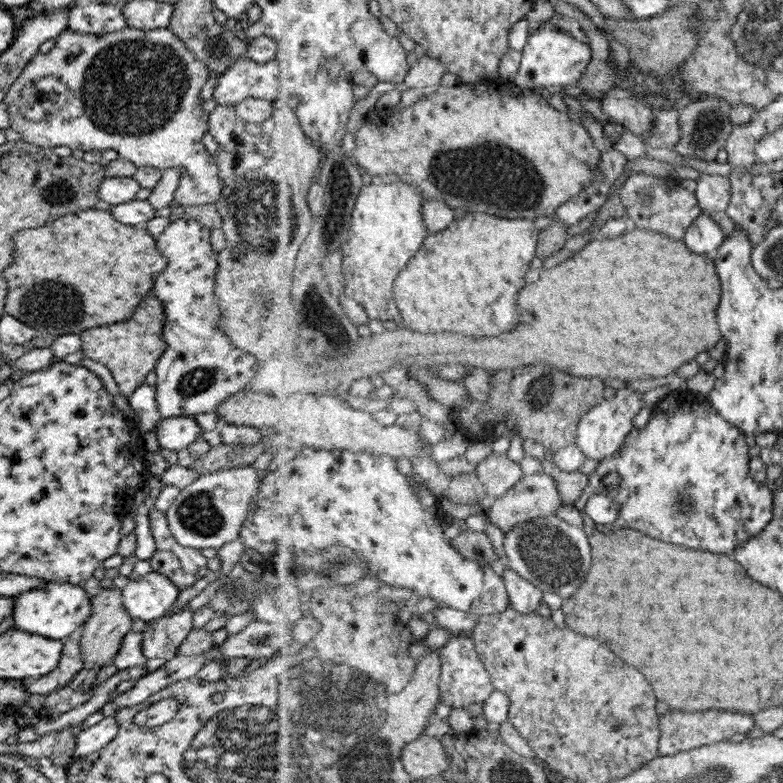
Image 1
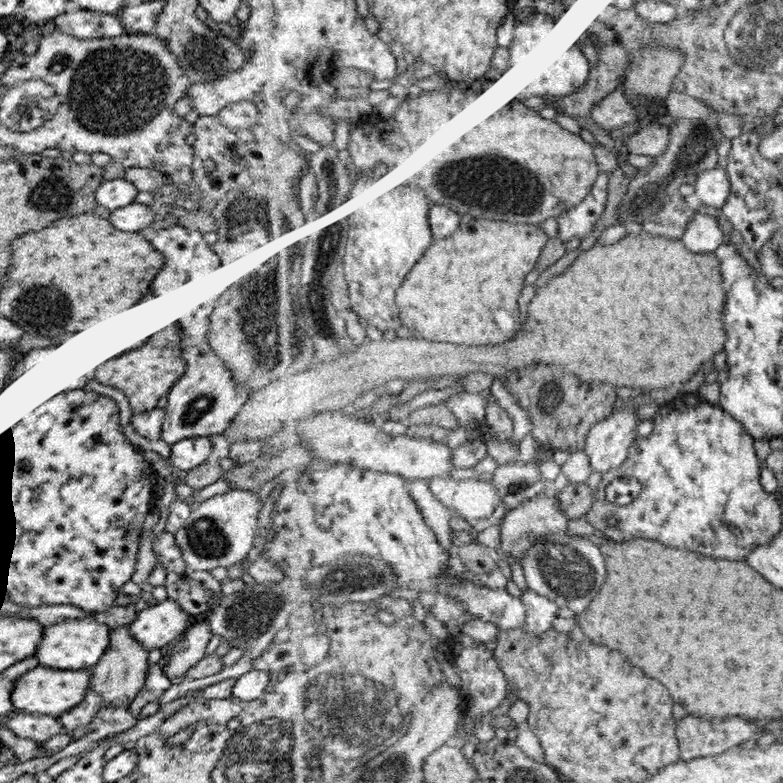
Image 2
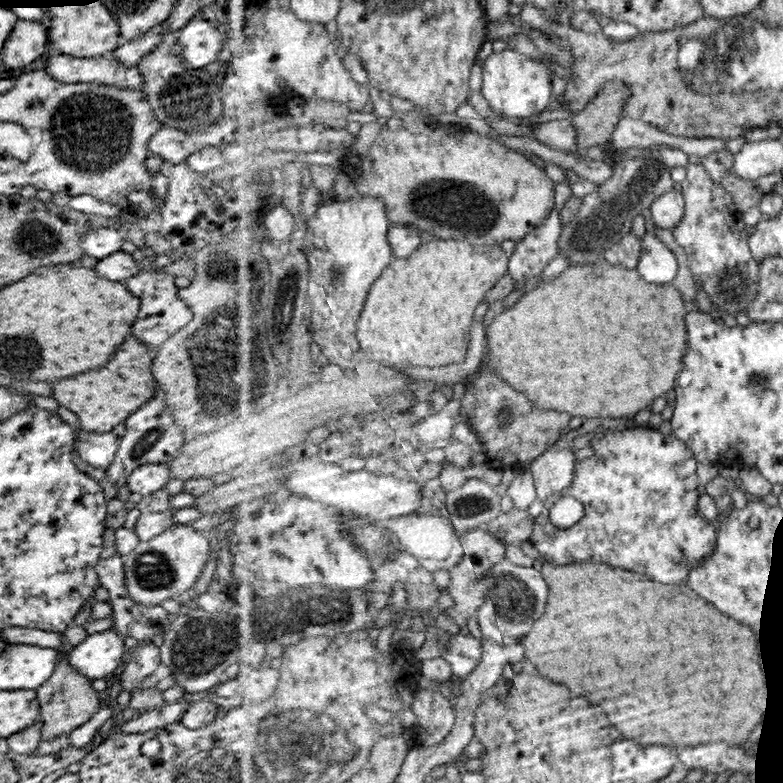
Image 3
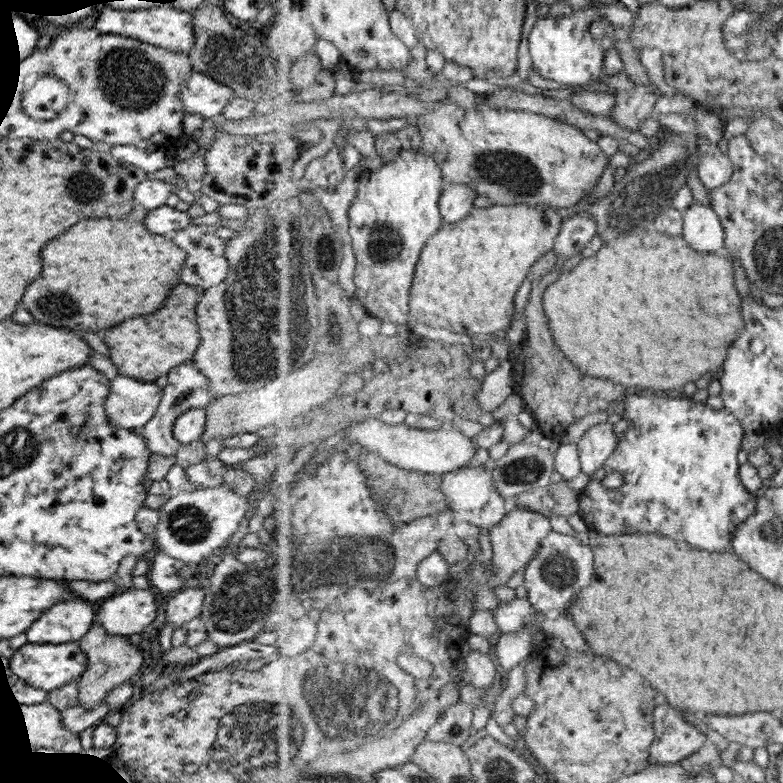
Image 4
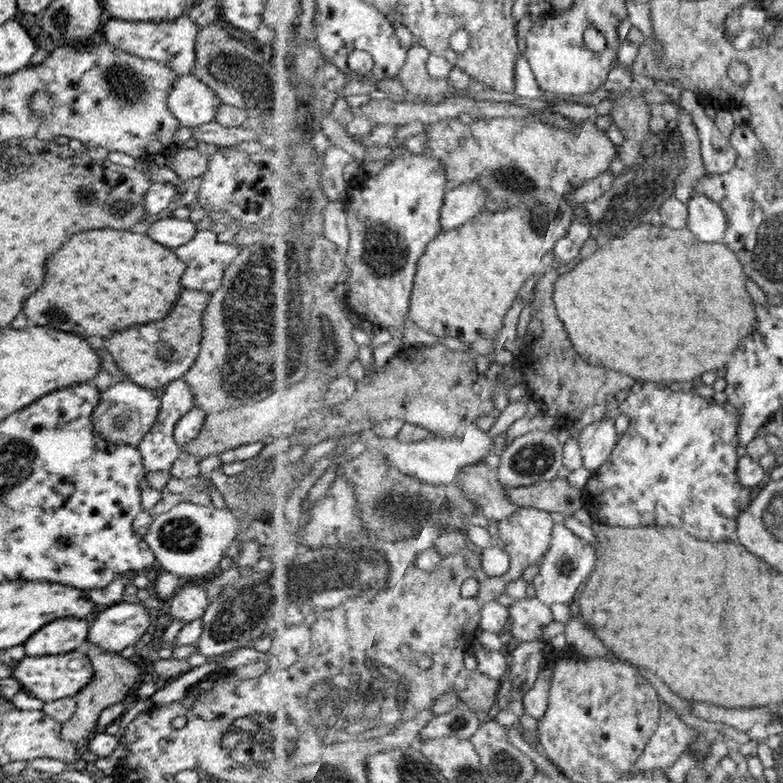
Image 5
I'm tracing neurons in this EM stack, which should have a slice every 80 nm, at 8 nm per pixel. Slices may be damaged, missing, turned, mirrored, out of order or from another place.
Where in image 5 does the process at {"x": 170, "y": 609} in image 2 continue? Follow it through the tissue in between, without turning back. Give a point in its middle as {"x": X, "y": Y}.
{"x": 114, "y": 628}

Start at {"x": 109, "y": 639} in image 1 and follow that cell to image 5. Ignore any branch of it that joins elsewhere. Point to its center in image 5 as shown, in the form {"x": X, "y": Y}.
{"x": 113, "y": 676}

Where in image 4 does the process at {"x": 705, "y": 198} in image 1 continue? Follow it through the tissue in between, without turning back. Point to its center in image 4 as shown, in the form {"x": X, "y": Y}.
{"x": 716, "y": 171}

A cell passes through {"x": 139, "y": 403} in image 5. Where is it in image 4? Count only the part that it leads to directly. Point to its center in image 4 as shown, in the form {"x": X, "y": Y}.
{"x": 130, "y": 405}

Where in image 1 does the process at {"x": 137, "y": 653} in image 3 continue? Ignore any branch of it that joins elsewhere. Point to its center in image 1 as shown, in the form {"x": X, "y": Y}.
{"x": 164, "y": 636}

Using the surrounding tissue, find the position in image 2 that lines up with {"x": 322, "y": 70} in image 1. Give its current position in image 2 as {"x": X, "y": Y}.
{"x": 308, "y": 72}

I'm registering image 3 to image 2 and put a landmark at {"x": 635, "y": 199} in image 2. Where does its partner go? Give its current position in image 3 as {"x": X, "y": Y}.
{"x": 589, "y": 226}

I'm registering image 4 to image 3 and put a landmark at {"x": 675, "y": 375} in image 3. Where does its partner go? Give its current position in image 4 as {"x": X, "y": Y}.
{"x": 721, "y": 344}

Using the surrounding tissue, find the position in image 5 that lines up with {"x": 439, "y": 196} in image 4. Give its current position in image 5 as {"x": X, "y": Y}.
{"x": 435, "y": 205}

